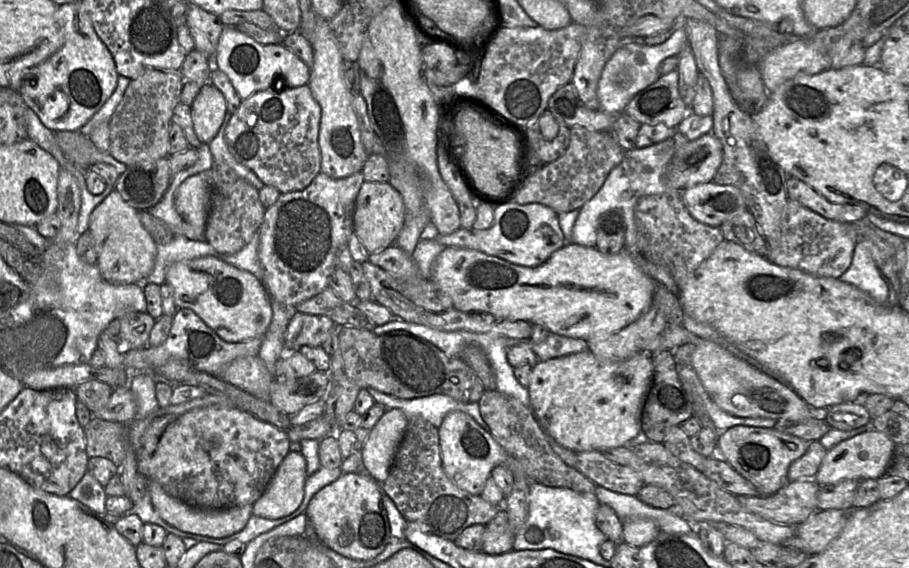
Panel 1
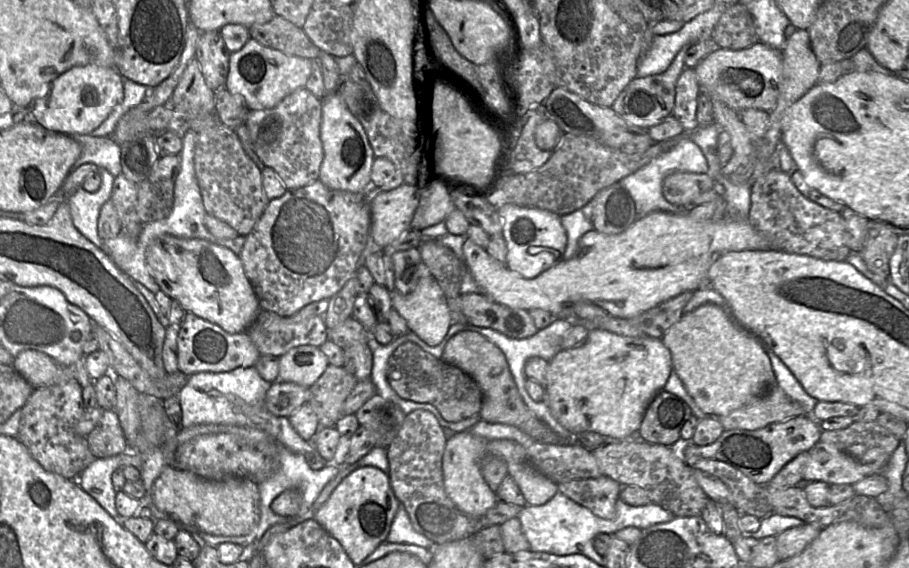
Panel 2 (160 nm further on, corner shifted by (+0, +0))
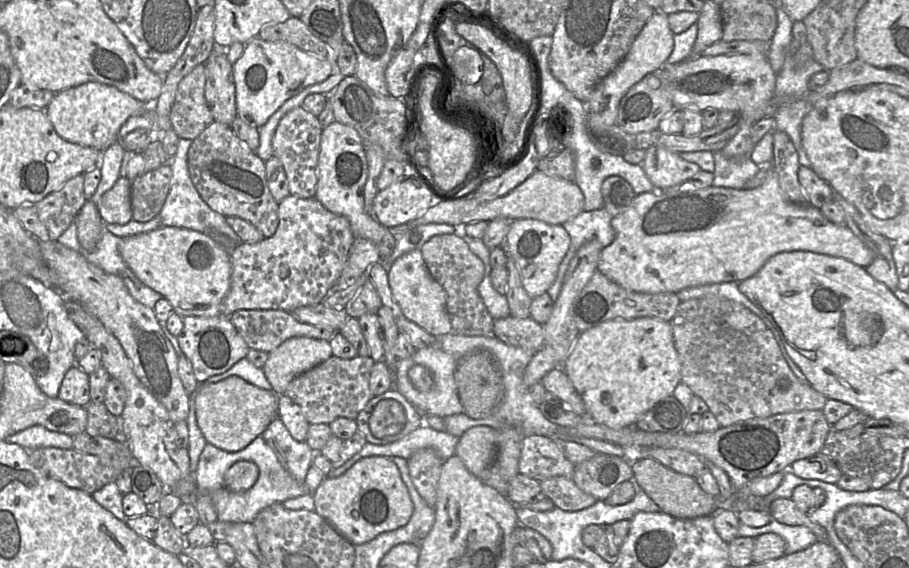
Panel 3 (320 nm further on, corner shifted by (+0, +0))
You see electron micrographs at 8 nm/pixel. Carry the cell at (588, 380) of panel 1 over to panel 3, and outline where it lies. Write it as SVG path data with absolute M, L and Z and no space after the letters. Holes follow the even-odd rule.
M653 317L608 320L581 332L562 369L581 396L588 419L614 429L633 427L659 400L671 396L681 382L670 322Z

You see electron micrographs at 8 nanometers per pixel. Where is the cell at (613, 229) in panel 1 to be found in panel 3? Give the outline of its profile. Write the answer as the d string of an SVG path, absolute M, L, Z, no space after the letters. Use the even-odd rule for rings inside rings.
M610 176L602 184L603 208L615 217L625 211L636 197L631 185L620 176Z

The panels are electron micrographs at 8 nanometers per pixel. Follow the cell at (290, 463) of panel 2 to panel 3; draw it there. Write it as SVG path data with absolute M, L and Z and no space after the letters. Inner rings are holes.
M261 436L237 452L227 452L207 443L195 471L195 482L198 491L194 496L194 506L199 514L199 523L205 526L215 521L252 523L264 508L310 493L306 483L297 481L284 468L273 449ZM238 461L251 461L259 468L256 483L244 492L232 492L224 484L226 471Z

